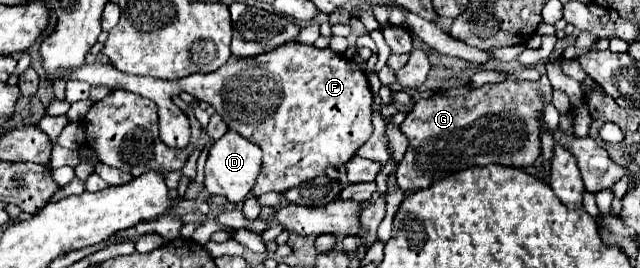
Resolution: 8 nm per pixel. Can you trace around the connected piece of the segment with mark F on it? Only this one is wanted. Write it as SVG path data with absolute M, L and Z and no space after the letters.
M286 43L276 47L274 51L268 51L264 55L256 55L252 59L240 59L230 57L220 71L214 73L200 73L200 75L188 75L184 79L156 79L156 77L142 77L142 75L126 75L112 65L100 65L100 63L84 63L80 67L74 67L70 73L66 73L72 81L84 81L90 85L102 85L110 91L122 89L122 91L134 91L142 97L148 97L156 101L158 107L164 107L168 99L180 93L190 93L198 101L210 103L216 113L222 117L222 121L228 125L228 129L236 131L238 135L250 139L262 149L262 169L254 183L252 195L260 197L264 193L276 191L284 193L290 187L296 187L308 179L314 179L316 175L324 175L328 167L338 167L348 163L348 159L354 157L356 149L368 141L372 135L372 91L368 85L366 73L360 69L358 63L344 59L342 55L336 55L332 49L316 49L312 45L300 45L300 43Z

